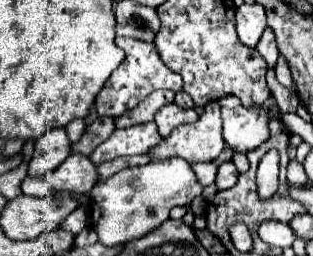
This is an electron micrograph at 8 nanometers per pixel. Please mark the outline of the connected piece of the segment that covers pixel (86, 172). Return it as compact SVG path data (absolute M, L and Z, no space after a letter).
M71 152L69 158L53 172L47 174L43 180L57 192L77 192L87 194L97 184L99 172L97 166L79 152Z

